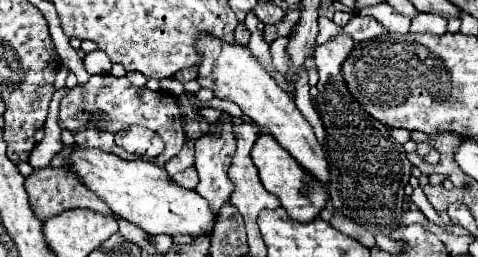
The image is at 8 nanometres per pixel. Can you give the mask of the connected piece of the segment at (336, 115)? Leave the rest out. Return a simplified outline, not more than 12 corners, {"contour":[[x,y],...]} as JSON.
{"contour":[[353,38],[317,46],[317,110],[337,212],[401,224],[411,162],[343,78]]}

